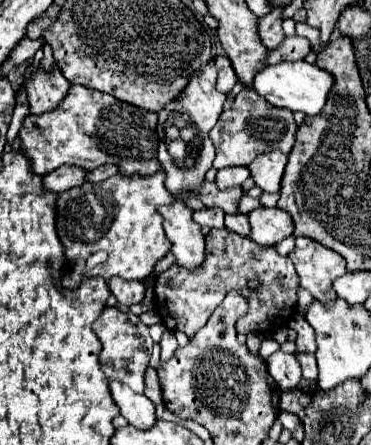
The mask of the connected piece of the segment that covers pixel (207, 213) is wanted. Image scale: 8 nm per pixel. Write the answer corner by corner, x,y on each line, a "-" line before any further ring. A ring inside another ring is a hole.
202,209
202,211
194,211
194,221
200,223
202,227
210,227
210,229
224,229
224,211
222,209

